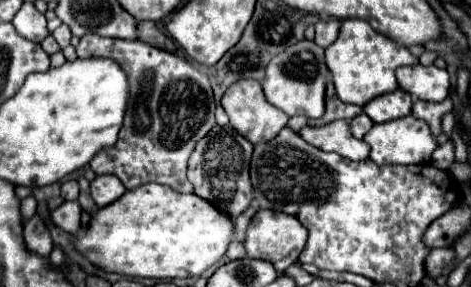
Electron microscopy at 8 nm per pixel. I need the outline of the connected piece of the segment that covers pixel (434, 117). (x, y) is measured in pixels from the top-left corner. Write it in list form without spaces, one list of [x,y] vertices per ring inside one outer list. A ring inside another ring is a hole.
[[[449,97],[445,101],[441,101],[441,103],[429,103],[429,101],[417,99],[413,103],[411,115],[417,117],[417,119],[423,119],[429,125],[433,137],[439,137],[441,135],[441,117],[451,109],[453,109],[453,103],[451,103]]]

